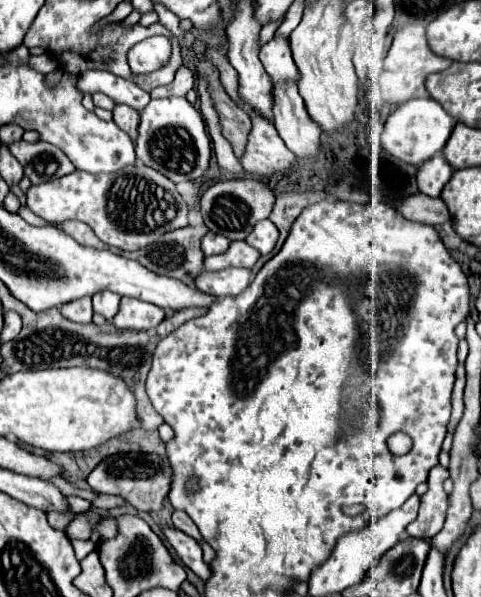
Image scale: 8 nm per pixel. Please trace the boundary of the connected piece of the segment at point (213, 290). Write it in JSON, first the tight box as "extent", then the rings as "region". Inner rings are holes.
{"extent":[195,269,251,297],"region":[[[221,269],[221,271],[201,271],[195,279],[195,285],[199,291],[209,293],[213,297],[227,297],[227,295],[239,295],[245,291],[251,283],[251,271],[249,269]]]}

